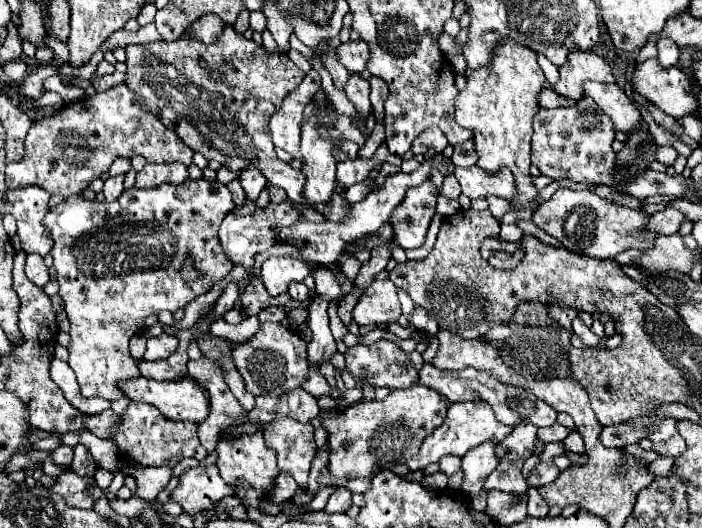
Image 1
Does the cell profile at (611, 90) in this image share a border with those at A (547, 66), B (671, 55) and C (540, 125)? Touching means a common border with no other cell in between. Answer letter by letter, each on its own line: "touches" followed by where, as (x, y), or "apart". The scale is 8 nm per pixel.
A: apart
B: apart
C: touches (601, 110)

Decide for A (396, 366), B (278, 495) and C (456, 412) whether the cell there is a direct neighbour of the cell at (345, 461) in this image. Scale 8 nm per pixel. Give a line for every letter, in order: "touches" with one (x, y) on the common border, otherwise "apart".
A: touches (405, 388)
B: apart
C: touches (429, 435)

